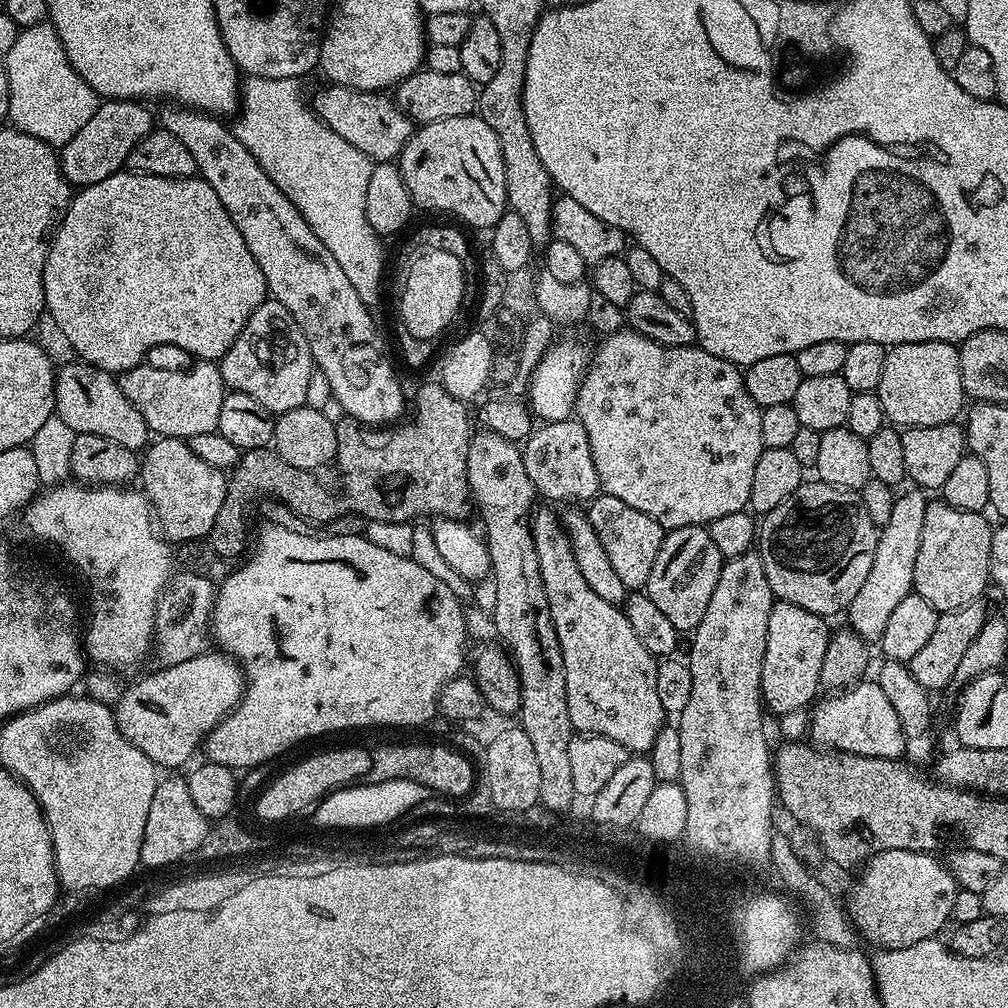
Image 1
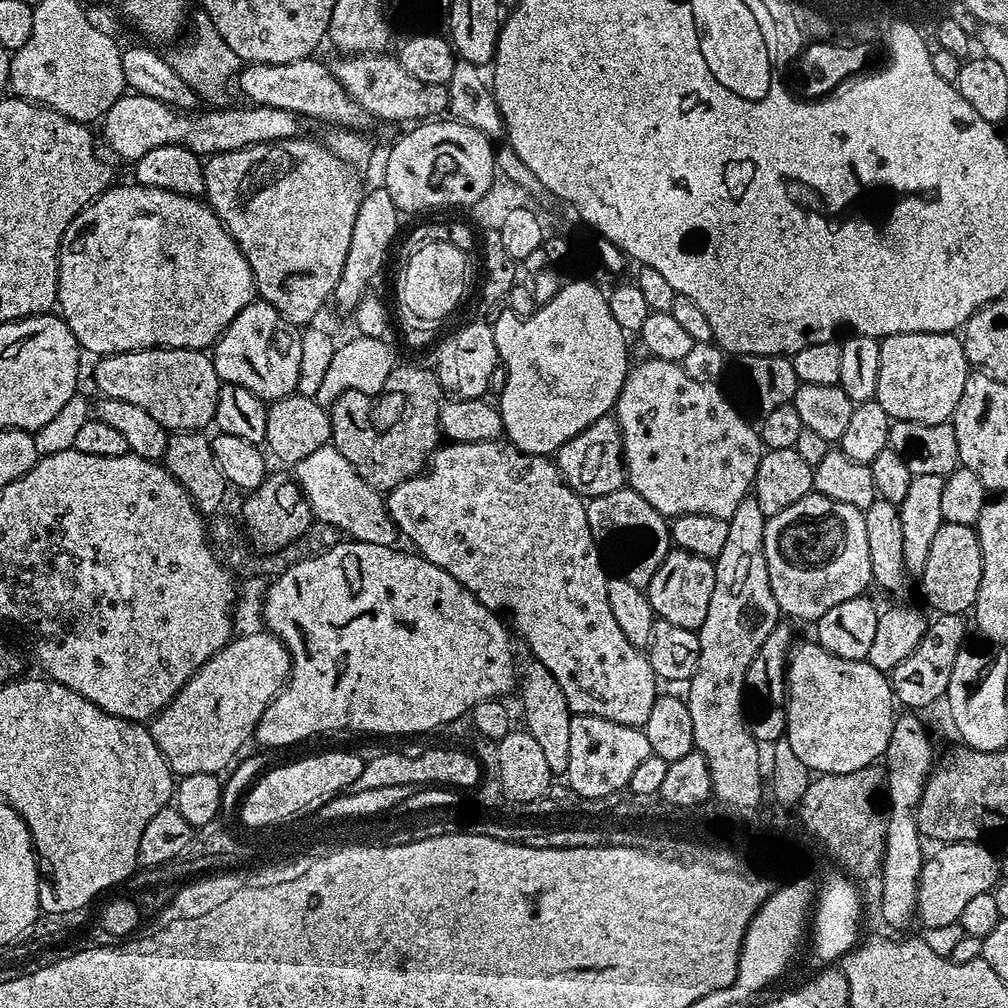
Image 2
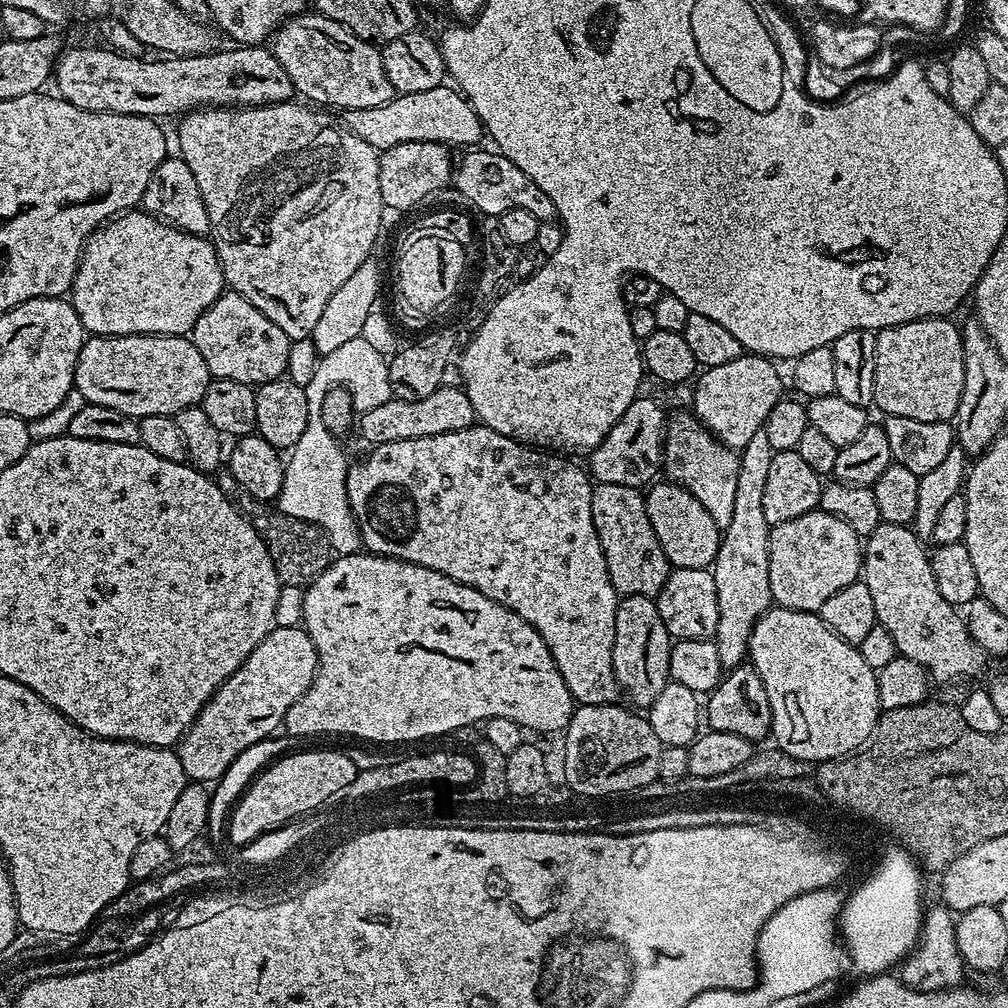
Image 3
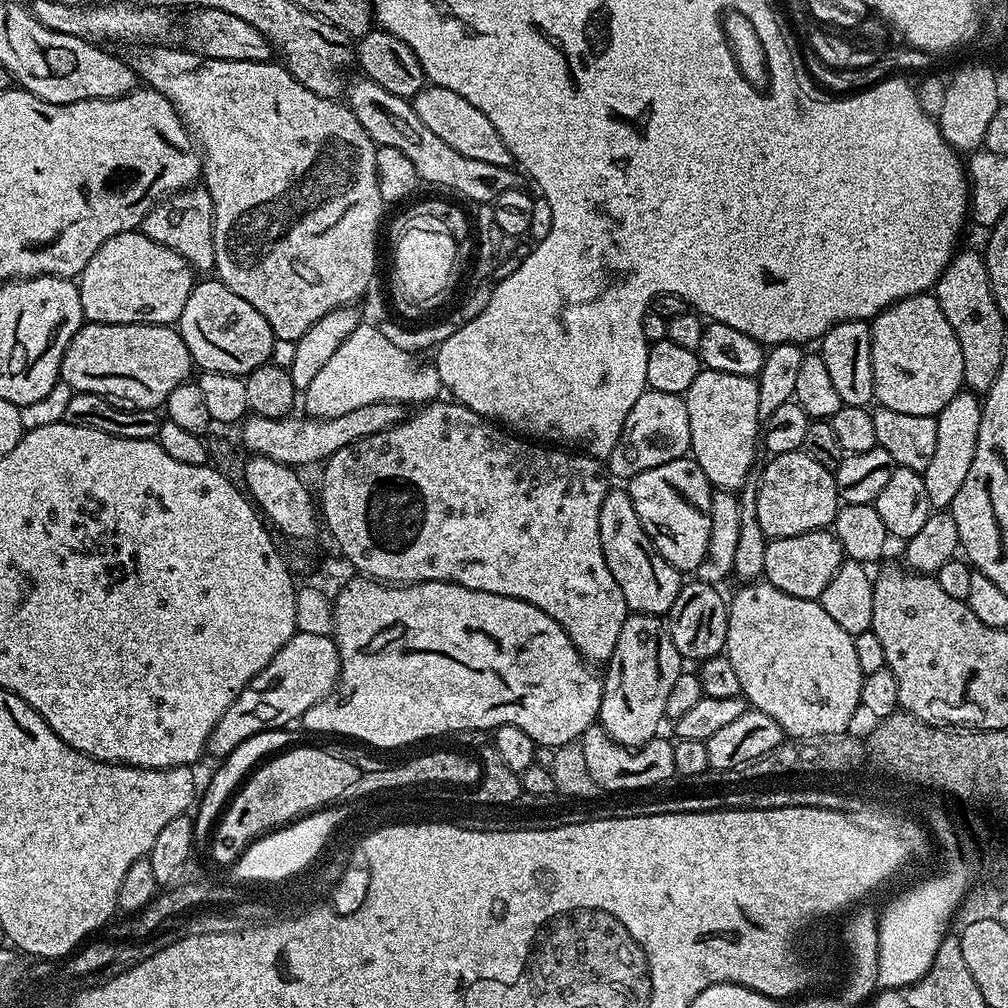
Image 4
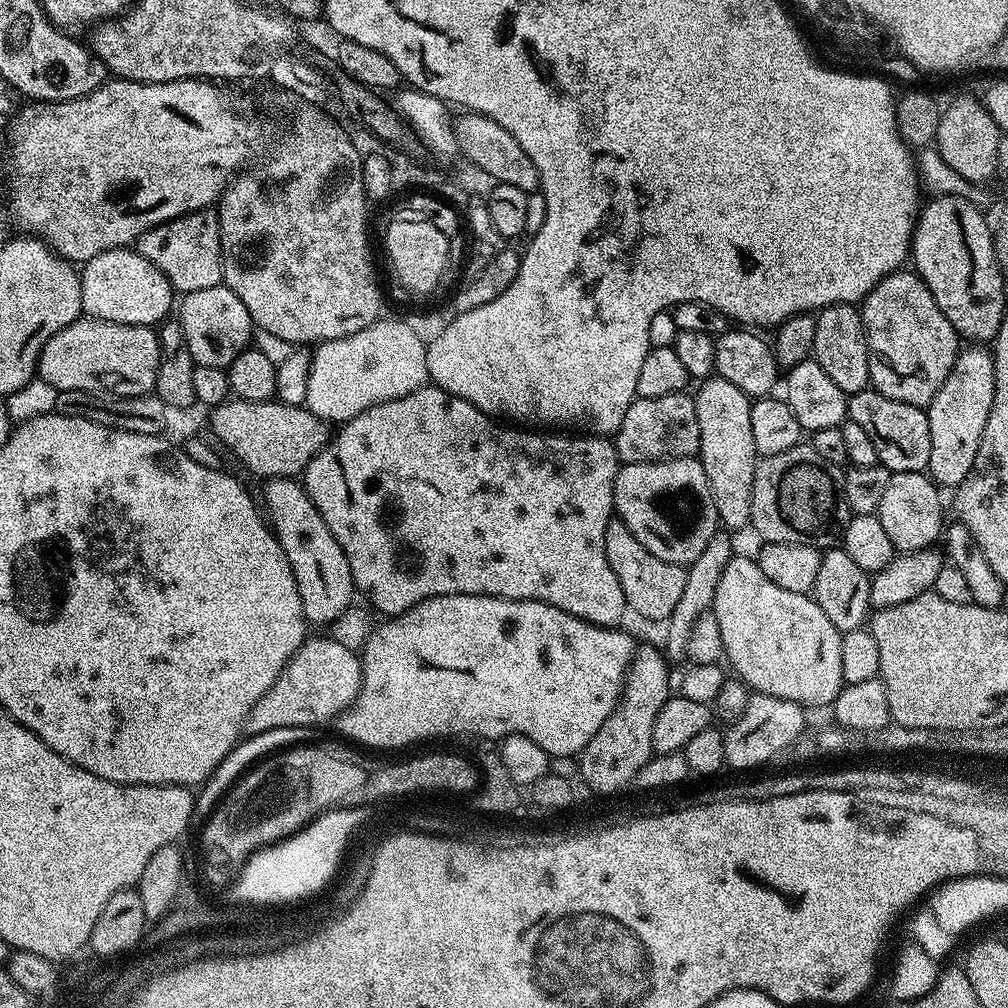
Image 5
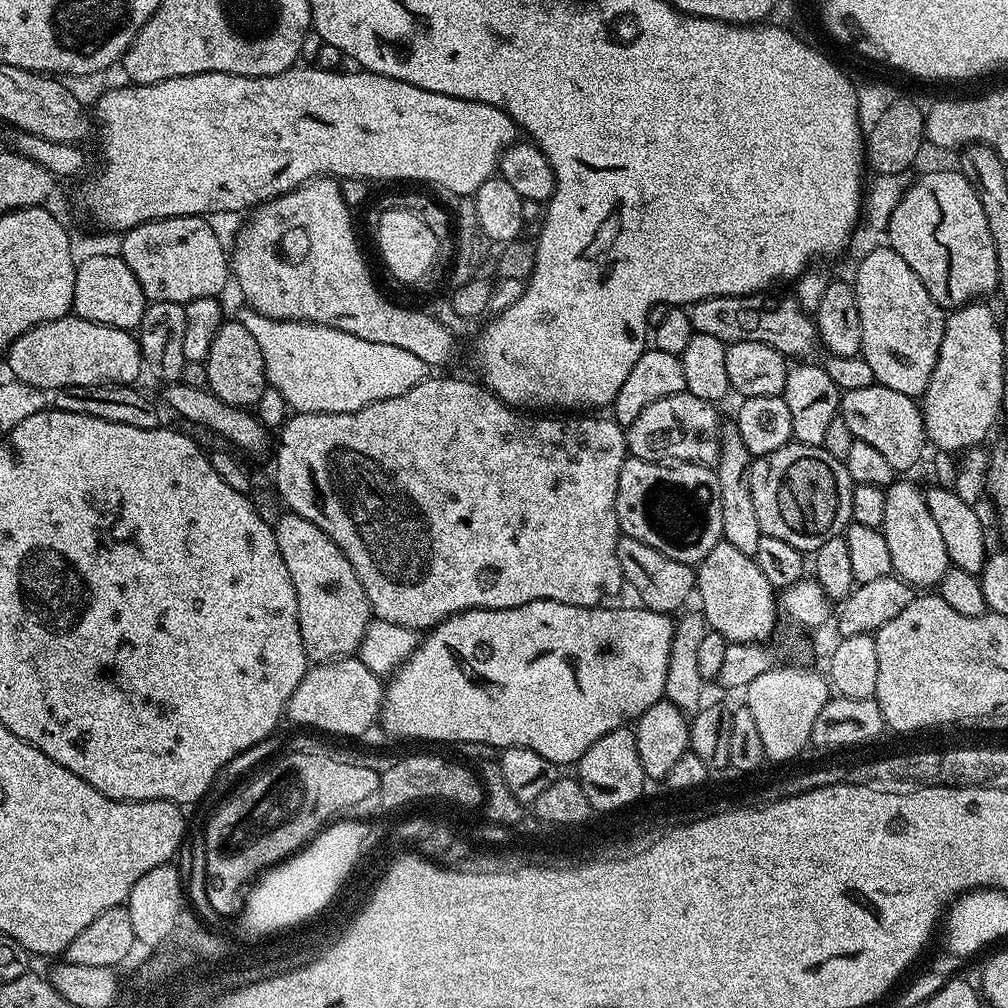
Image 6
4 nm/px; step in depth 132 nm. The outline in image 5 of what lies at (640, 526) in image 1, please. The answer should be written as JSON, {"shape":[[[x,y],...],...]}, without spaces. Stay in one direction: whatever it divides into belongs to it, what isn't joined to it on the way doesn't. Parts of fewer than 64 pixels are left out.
{"shape":[[[613,518],[606,526],[606,558],[610,562],[610,570],[614,570],[618,578],[618,586],[622,586],[628,608],[636,611],[644,620],[667,621],[668,615],[682,598],[687,567],[662,562],[662,558],[650,554],[646,546],[642,546],[642,542],[638,542],[638,538],[634,538],[634,534],[630,534],[630,530],[618,518]]]}

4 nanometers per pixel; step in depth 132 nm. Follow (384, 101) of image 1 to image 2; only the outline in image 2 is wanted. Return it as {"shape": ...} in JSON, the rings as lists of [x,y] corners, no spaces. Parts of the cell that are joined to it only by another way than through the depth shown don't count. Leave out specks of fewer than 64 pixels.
{"shape":[[[309,58],[307,60],[299,60],[298,62],[286,62],[285,64],[248,64],[241,67],[238,77],[238,88],[240,84],[240,92],[245,96],[249,105],[255,106],[274,106],[278,110],[290,110],[295,116],[302,116],[311,120],[325,120],[326,123],[332,124],[328,126],[339,126],[344,130],[360,130],[366,121],[366,113],[362,106],[358,104],[346,92],[342,86],[342,82],[338,82],[338,78],[334,78],[331,69],[323,64],[317,58]]]}

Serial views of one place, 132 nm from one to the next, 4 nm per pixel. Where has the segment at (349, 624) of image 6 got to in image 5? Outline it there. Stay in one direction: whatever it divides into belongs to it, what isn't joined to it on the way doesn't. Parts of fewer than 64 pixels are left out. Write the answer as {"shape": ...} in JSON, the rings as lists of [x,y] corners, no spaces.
{"shape":[[[274,476],[265,484],[268,485],[264,488],[262,508],[270,521],[272,531],[276,534],[277,542],[282,546],[290,562],[290,570],[294,570],[294,582],[298,582],[298,594],[302,598],[304,607],[304,619],[309,625],[331,626],[353,603],[354,585],[350,574],[350,562],[346,562],[346,554],[342,546],[338,546],[334,534],[330,534],[330,526],[326,526],[322,514],[318,514],[318,506],[314,506],[314,502],[308,497],[308,491],[304,489],[299,479],[290,476]]]}

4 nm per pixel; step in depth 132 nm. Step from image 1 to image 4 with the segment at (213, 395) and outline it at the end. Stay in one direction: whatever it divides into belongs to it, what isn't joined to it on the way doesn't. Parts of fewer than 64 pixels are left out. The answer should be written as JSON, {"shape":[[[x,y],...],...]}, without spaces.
{"shape":[[[85,323],[78,330],[78,334],[74,334],[74,338],[70,342],[70,346],[66,346],[64,357],[60,363],[60,380],[72,387],[73,392],[89,392],[90,394],[98,394],[106,396],[116,402],[123,402],[125,405],[133,408],[150,408],[159,409],[170,398],[170,390],[174,390],[174,386],[185,383],[189,379],[188,376],[194,372],[192,355],[186,346],[186,342],[181,338],[179,331],[175,327],[167,324],[94,324]]]}

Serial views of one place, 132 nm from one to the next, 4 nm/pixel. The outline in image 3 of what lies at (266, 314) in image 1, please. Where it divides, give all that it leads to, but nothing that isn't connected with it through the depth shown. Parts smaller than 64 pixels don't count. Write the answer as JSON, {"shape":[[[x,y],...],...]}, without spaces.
{"shape":[[[223,292],[198,318],[190,339],[194,346],[198,346],[198,354],[206,358],[208,371],[215,379],[259,386],[281,379],[287,373],[290,354],[288,335],[237,292]]]}

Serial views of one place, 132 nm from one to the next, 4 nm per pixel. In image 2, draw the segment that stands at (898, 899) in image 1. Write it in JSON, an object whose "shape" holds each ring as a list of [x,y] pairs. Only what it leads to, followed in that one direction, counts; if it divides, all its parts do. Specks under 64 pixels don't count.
{"shape":[[[984,842],[946,844],[935,850],[937,852],[932,857],[929,855],[920,868],[916,916],[928,928],[948,928],[959,921],[963,908],[975,896],[995,889],[1001,879],[1000,862],[997,853]]]}

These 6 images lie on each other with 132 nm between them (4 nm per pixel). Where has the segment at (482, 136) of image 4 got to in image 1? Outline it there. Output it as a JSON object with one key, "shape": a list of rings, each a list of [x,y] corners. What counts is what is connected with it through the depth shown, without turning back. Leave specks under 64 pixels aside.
{"shape":[[[136,98],[126,100],[105,99],[90,118],[90,122],[78,130],[63,147],[59,149],[60,169],[69,184],[77,189],[88,188],[102,178],[110,178],[127,165],[130,150],[154,127],[154,116],[143,108]]]}

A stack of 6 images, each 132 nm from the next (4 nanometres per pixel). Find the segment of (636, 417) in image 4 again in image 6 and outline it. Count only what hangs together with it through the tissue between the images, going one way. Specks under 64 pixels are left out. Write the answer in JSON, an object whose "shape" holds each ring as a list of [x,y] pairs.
{"shape":[[[687,390],[678,394],[670,394],[666,398],[658,398],[658,402],[650,402],[638,418],[634,418],[632,424],[627,425],[628,451],[640,460],[653,462],[683,462],[686,464],[715,465],[720,456],[720,438],[722,435],[722,423],[716,413],[717,405],[710,400],[694,398]]]}

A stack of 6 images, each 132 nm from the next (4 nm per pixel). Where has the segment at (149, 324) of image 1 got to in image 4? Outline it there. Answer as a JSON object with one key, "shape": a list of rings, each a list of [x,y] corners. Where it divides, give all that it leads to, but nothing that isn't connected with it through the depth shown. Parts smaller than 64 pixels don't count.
{"shape":[[[139,230],[102,242],[78,277],[85,321],[94,324],[175,325],[193,283],[192,265]]]}

